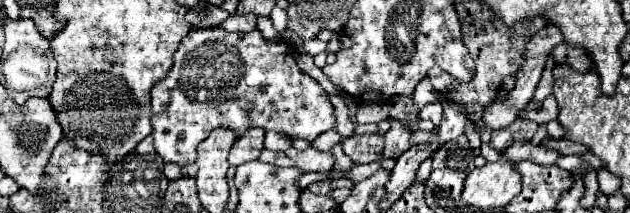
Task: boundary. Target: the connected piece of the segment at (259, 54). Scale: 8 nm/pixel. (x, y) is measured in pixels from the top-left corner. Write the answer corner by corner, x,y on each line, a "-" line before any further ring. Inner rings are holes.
198,29
198,31
190,31
182,39
180,47
174,53
174,67
170,69
168,77
162,79
158,85
152,87
152,137
154,137
154,149
156,149
156,153
164,159
164,163
172,161
172,163
178,163
180,167
184,167
184,165
196,161
196,147
198,147
198,143
204,141
218,127
226,127
226,129
234,131
236,137
240,137
248,129
260,127
264,131
284,133
290,139
306,139
306,141
314,141
320,133
332,129
334,127
334,107
330,103
330,97
320,87
320,83
316,79
312,79
310,75
306,75
304,71
298,69
298,63
296,63
294,53
296,53
296,47
294,45
290,45
288,41
268,41
268,39
262,37
260,29
252,29
248,33
228,33
224,29

